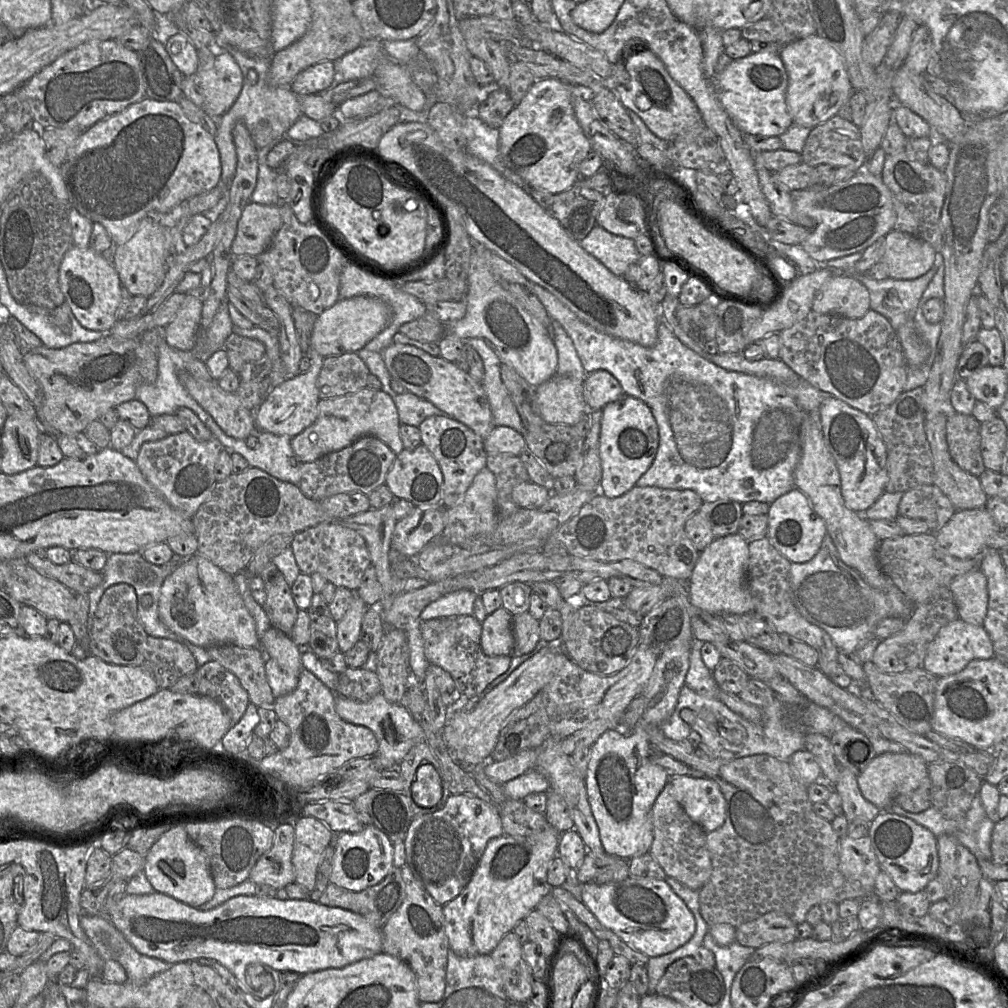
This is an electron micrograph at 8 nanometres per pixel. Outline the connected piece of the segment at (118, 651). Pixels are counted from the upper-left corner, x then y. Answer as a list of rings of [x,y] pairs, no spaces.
[[[114,584],[104,591],[91,619],[89,637],[90,655],[111,664],[149,669],[160,689],[170,689],[181,677],[195,673],[200,667],[182,643],[147,634],[139,618],[137,593],[128,584]]]

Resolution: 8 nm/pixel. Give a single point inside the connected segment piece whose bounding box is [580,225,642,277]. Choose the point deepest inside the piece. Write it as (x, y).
(616, 252)

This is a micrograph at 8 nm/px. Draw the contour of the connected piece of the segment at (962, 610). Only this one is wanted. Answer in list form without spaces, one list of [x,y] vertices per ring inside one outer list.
[[[973,569],[950,583],[959,617],[971,624],[983,625],[988,609],[988,582],[985,574]]]

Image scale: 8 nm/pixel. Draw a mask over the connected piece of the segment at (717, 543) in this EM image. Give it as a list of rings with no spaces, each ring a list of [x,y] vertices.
[[[738,533],[716,537],[700,552],[687,582],[690,604],[714,615],[753,611],[754,599],[744,583],[748,558],[749,542]]]

